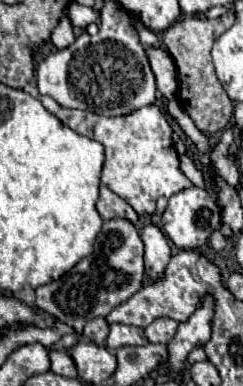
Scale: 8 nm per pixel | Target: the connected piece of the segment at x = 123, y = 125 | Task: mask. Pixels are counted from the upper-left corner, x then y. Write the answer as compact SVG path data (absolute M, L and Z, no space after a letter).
M150 104L138 108L128 116L118 116L118 118L106 118L94 112L68 110L68 108L60 108L56 116L74 132L88 136L106 148L102 182L120 198L124 198L140 216L154 214L156 200L160 196L170 198L172 194L192 186L192 182L180 170L180 160L172 144L172 126L168 124L166 116L158 106Z

